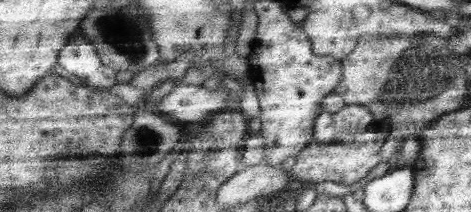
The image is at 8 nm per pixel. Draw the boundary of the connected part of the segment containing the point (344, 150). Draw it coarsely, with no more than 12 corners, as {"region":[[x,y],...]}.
{"region":[[378,126],[346,142],[312,142],[288,172],[354,186],[380,162]]}

